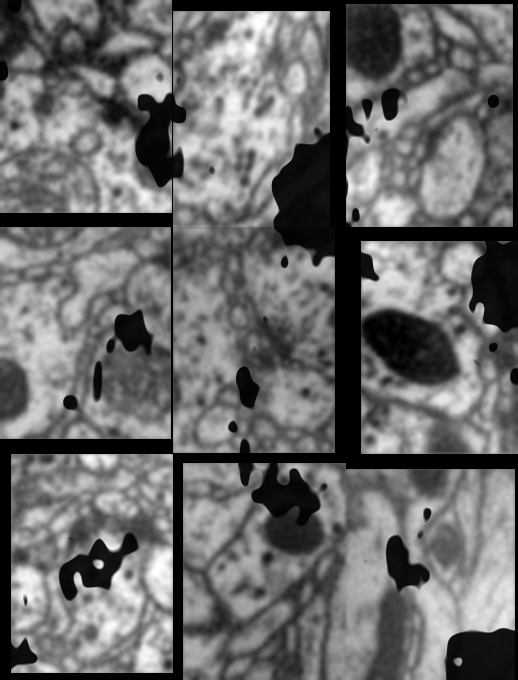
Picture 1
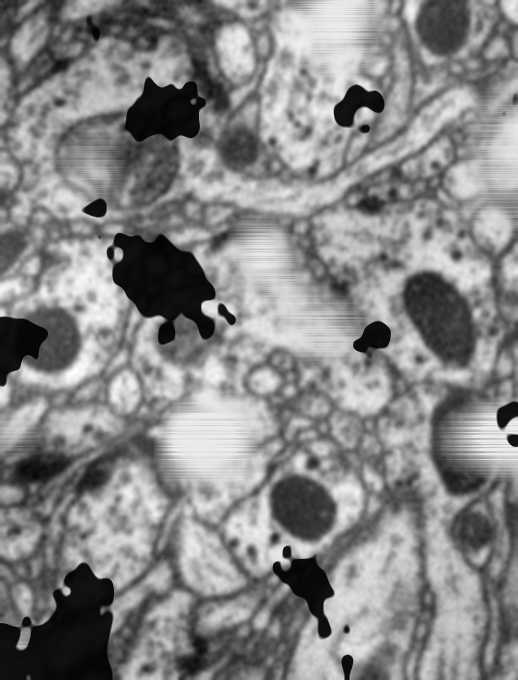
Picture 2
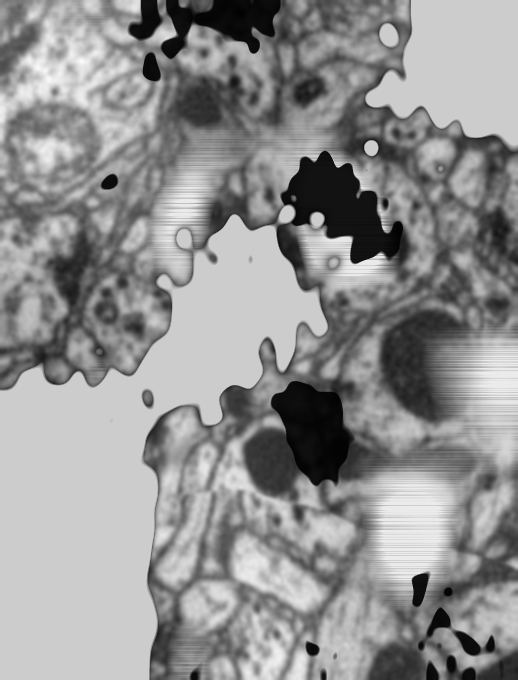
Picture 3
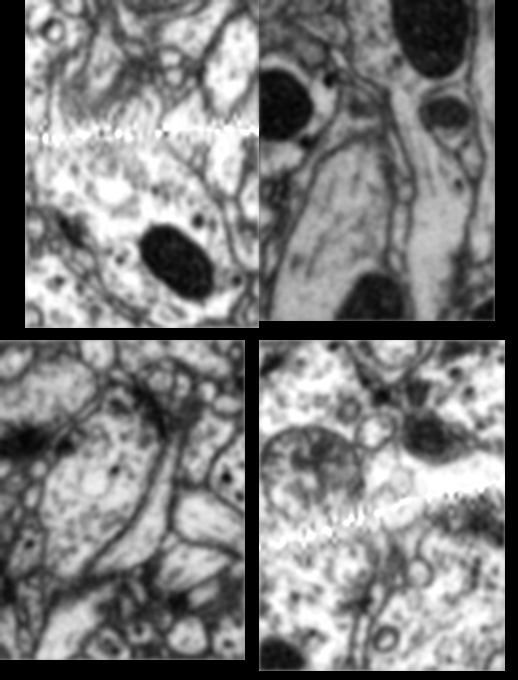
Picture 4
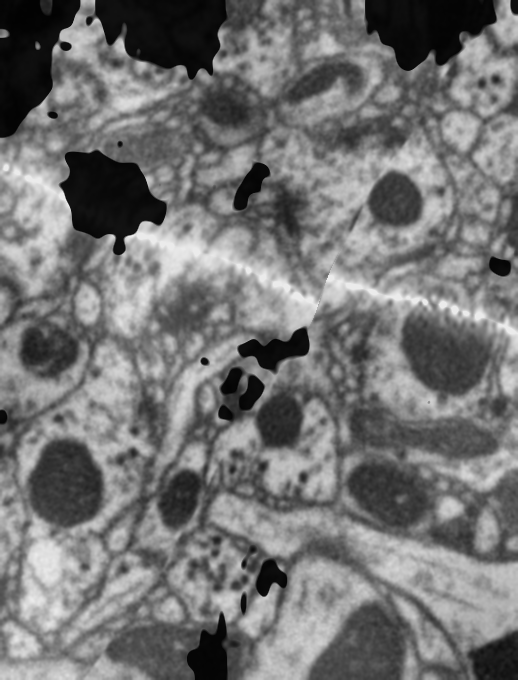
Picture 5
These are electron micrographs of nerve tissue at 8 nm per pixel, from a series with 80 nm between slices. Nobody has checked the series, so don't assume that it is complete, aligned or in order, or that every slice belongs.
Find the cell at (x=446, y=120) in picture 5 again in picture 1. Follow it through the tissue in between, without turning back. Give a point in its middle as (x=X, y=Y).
(x=467, y=263)

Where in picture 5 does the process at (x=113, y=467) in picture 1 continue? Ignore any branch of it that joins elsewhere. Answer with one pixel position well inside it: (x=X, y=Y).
(x=88, y=305)

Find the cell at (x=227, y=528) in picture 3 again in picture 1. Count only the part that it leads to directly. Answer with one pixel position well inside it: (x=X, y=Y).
(x=203, y=528)

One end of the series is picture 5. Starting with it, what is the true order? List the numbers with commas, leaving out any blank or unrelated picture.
5, 3, 4, 2, 1

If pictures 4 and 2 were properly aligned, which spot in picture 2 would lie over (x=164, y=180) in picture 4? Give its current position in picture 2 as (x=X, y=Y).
(x=431, y=225)

